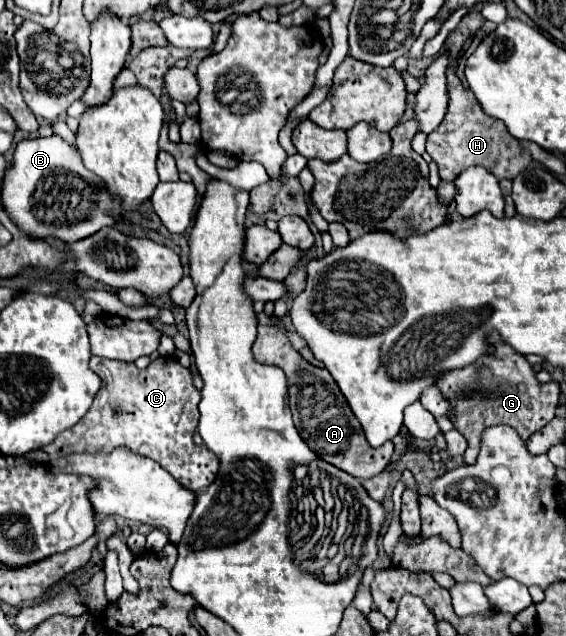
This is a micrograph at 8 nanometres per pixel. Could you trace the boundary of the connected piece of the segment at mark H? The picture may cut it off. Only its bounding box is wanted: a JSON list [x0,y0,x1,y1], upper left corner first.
[427,16,531,180]

